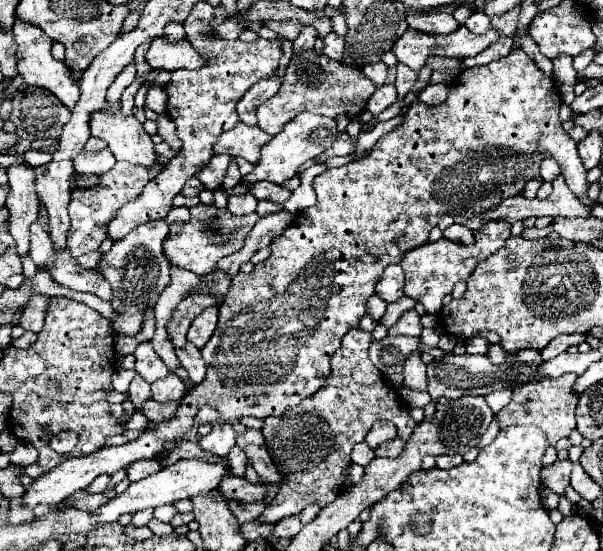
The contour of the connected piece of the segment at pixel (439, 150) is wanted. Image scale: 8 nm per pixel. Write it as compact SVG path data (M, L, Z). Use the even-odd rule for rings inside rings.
M521 48L487 66L475 66L459 74L449 84L449 96L443 104L427 106L415 100L403 122L395 130L383 134L365 158L317 176L313 182L313 188L319 194L317 204L303 210L295 222L271 242L271 256L265 262L257 264L251 274L239 272L233 276L227 300L219 306L217 328L201 348L207 364L207 378L181 398L183 408L179 408L179 416L167 420L167 424L157 424L155 430L147 430L135 442L107 446L91 456L67 458L25 490L23 506L55 506L73 492L87 488L99 474L113 474L141 458L155 458L163 444L175 442L191 430L193 418L201 406L211 406L225 420L235 422L241 416L281 416L287 408L313 396L329 376L331 356L339 348L341 338L351 328L359 326L365 304L375 294L375 284L383 270L389 264L399 264L411 248L423 246L429 240L429 232L443 216L471 218L471 214L493 210L505 198L519 196L525 184L539 176L539 166L535 166L539 164L539 154L551 154L557 160L569 190L575 196L587 196L587 170L579 160L577 142L561 126L559 104L561 98L553 78L537 68Z

